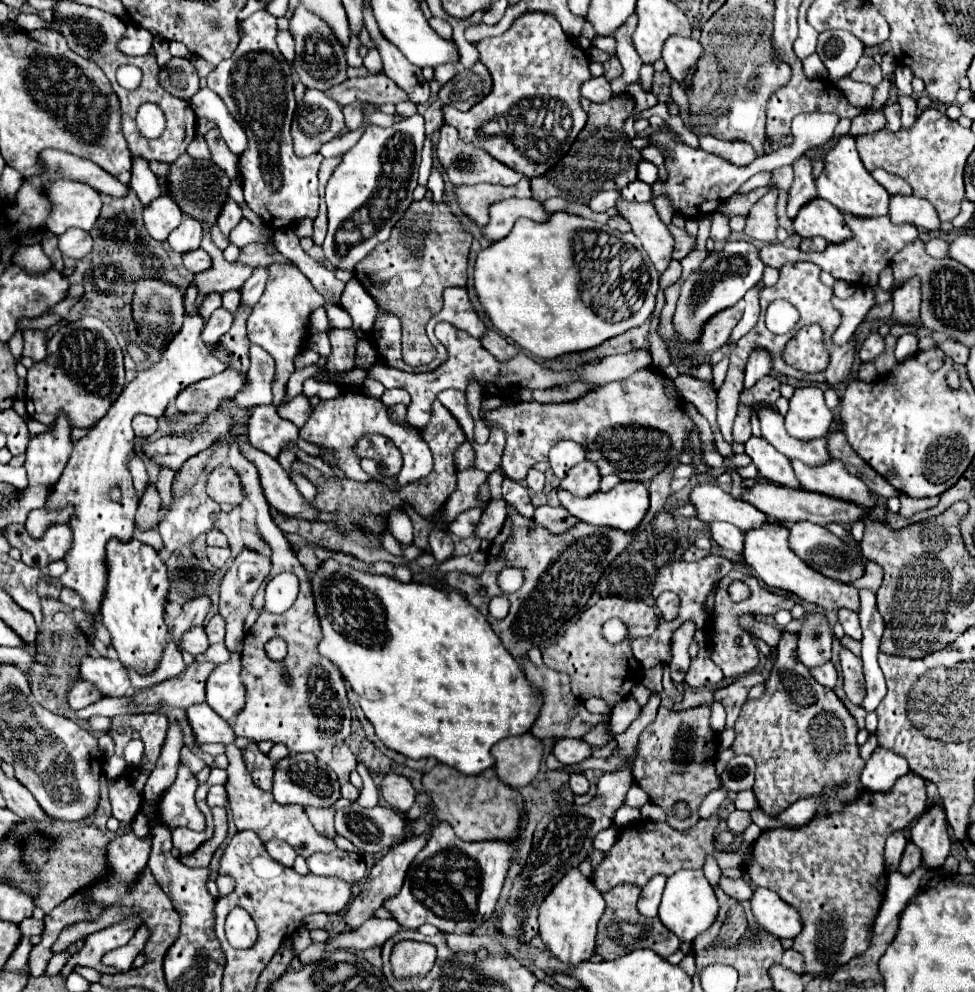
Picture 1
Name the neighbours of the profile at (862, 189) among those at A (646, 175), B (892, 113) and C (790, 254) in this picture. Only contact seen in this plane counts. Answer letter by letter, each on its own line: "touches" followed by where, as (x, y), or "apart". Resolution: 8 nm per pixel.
A: apart
B: apart
C: touches (864, 216)

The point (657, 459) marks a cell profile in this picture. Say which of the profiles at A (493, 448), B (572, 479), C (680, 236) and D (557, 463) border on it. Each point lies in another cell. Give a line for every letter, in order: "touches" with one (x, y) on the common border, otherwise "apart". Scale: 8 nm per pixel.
A: touches (504, 443)
B: touches (595, 466)
C: apart
D: touches (571, 441)

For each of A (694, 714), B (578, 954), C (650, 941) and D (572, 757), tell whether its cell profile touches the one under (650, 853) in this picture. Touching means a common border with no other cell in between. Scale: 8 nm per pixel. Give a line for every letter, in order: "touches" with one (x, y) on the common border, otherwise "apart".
A: touches (681, 829)
B: touches (595, 886)
C: touches (623, 882)
D: apart

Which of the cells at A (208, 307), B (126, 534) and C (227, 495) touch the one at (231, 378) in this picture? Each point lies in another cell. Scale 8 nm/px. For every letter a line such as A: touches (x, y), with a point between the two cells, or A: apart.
A: apart
B: touches (199, 381)
C: apart

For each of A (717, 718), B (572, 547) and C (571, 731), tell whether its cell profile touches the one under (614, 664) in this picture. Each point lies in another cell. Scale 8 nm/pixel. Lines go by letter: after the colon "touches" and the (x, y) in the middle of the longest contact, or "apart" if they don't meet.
A: apart
B: touches (556, 637)
C: touches (569, 677)

